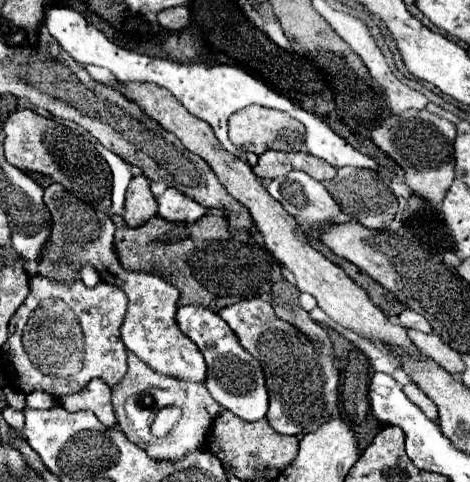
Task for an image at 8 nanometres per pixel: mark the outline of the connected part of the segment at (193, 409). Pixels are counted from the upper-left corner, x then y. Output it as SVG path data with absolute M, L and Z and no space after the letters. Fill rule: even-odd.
M129 352L129 358L127 358L127 366L129 368L127 368L125 378L111 388L117 424L125 432L125 436L131 442L135 442L139 448L149 452L149 456L155 458L155 460L167 460L167 462L181 460L189 452L199 450L205 442L205 436L207 436L215 416L219 414L219 408L221 408L209 396L205 384L193 384L193 382L183 382L183 380L177 380L177 378L161 376L159 372L153 372L147 364L137 360L137 356L133 356L131 352ZM165 406L179 406L181 412L183 412L181 420L169 432L169 436L153 438L151 424L153 424L159 408L165 408Z

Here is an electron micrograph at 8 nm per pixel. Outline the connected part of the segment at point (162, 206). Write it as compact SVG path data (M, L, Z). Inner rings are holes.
M167 188L157 198L157 204L159 204L157 214L161 214L161 218L171 220L171 222L195 222L197 218L201 218L205 214L203 206L199 206L197 202L185 198L175 188Z

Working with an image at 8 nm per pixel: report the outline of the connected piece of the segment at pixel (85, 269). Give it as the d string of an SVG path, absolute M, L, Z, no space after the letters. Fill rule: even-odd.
M91 264L81 266L81 268L79 268L79 274L81 274L81 280L83 280L87 286L95 286L95 284L101 280L99 272L97 272Z

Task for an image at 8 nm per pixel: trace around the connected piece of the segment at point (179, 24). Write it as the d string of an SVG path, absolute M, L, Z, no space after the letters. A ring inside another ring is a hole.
M177 6L177 8L169 8L161 14L157 14L157 20L163 28L179 32L183 28L189 26L189 10L185 6Z

